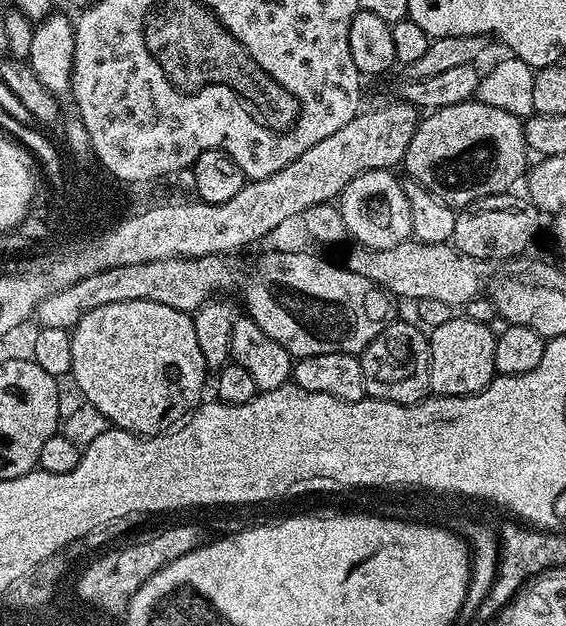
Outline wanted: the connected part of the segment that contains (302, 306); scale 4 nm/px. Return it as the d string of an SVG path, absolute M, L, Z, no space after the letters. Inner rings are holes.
M267 253L255 266L251 269L251 274L247 274L245 270L238 269L235 265L230 265L226 256L217 257L174 257L173 259L159 259L153 263L133 263L133 267L109 267L109 271L101 271L97 275L89 275L89 279L81 279L81 283L73 283L73 287L65 287L65 291L57 291L53 295L49 295L46 299L35 308L34 320L42 327L61 327L62 329L72 330L75 328L84 313L93 311L97 307L105 307L109 303L129 303L130 301L148 301L149 303L165 303L165 307L173 307L182 313L194 314L196 309L200 309L205 302L212 300L216 296L218 289L240 289L243 292L243 301L247 304L245 309L246 316L253 319L253 323L257 323L257 327L261 327L261 331L265 331L265 335L269 335L269 339L277 339L277 343L281 343L281 347L285 347L285 351L291 353L292 358L298 359L308 357L309 355L321 355L322 353L353 353L360 354L363 349L372 341L377 339L377 335L392 320L391 301L392 294L380 285L369 283L369 279L364 279L361 275L353 275L353 271L349 271L342 264L334 265L331 261L322 261L319 257L314 257L311 253Z

